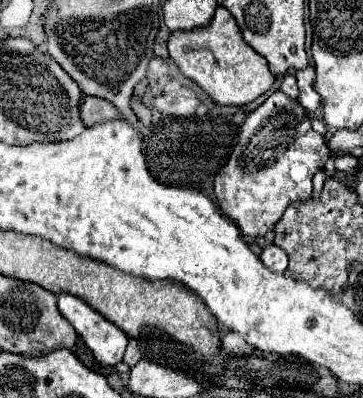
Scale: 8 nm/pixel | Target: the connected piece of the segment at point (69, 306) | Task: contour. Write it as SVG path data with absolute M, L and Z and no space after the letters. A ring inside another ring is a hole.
M68 292L58 294L58 308L100 364L114 366L122 360L128 346L128 336L118 326L110 324L84 300Z

